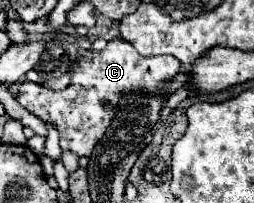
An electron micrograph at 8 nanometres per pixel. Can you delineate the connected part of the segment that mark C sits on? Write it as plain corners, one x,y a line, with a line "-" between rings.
109,41
103,51
77,51
75,43
65,45
65,55
77,67
71,73
71,81
63,91
51,91
37,83
21,83
17,101
41,121
51,123
59,131
61,149
73,151
77,157
91,157
95,143
103,137
113,113
117,111
117,101
131,89
161,89
171,77
179,73
179,61
163,57
141,57
127,41

